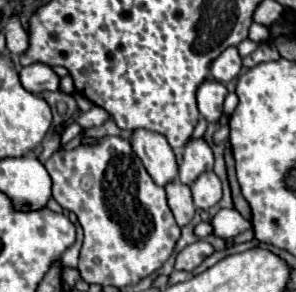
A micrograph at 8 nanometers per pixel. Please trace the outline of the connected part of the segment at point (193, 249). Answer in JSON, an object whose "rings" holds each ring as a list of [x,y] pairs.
{"rings":[[[198,240],[198,242],[186,246],[186,248],[176,256],[176,270],[192,272],[192,270],[198,268],[212,252],[214,252],[212,244],[208,244],[208,242],[204,242],[204,240]]]}

